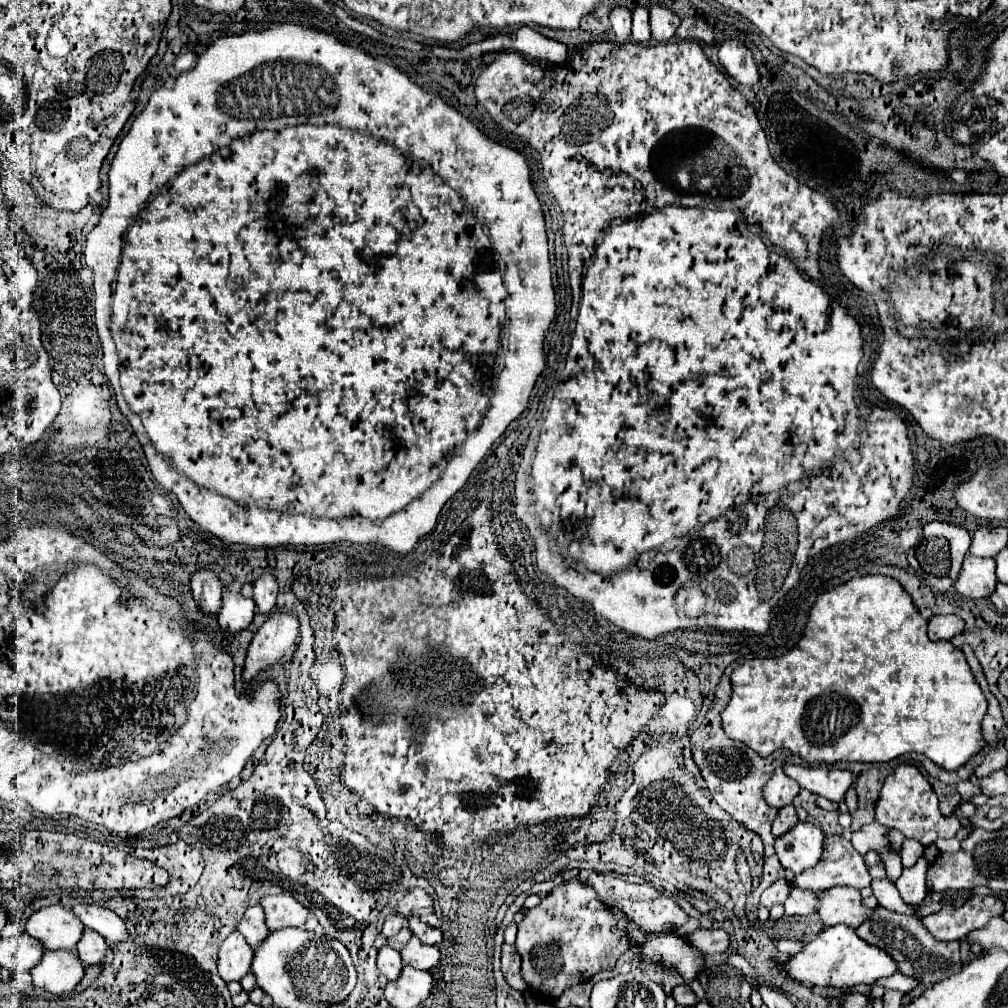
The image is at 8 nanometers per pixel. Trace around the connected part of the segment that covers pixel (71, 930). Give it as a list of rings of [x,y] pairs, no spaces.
[[[47,906],[31,914],[25,926],[27,934],[41,940],[47,950],[75,950],[83,936],[83,922],[63,906]]]

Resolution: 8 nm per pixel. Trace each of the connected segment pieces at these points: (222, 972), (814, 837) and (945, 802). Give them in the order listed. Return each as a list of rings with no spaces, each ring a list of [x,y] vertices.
[[[233,932],[219,948],[219,976],[225,982],[239,982],[251,968],[251,958],[253,958],[253,948],[247,946],[243,934]]]
[[[797,822],[793,830],[775,840],[775,852],[789,874],[801,874],[823,856],[823,840],[825,834],[815,824]]]
[[[935,780],[935,794],[939,798],[939,810],[943,816],[951,816],[955,814],[955,808],[961,802],[961,796],[955,788],[955,784],[943,784],[939,780]]]

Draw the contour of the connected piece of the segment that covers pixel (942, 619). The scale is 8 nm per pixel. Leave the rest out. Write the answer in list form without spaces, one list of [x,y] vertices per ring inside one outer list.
[[[933,616],[929,620],[931,640],[951,640],[963,632],[963,620],[959,616]]]

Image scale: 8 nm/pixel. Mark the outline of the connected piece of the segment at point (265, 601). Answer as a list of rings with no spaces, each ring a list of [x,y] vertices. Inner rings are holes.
[[[263,574],[253,584],[253,600],[257,604],[259,614],[271,614],[277,600],[277,582],[273,574]]]

